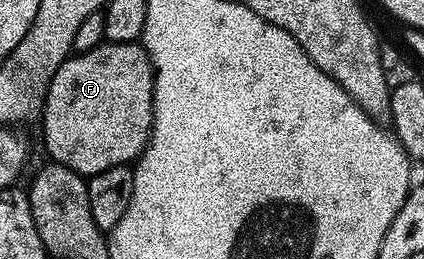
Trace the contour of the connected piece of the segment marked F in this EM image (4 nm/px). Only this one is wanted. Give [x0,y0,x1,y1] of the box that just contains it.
[40,42,154,178]

